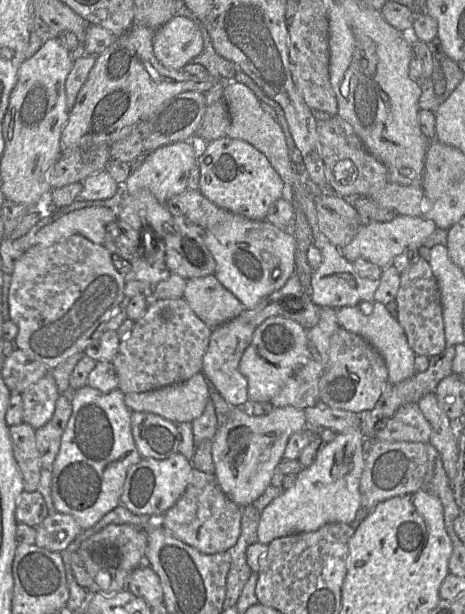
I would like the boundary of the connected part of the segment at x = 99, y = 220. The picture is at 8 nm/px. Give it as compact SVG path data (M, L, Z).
M98 206L77 209L38 231L32 239L32 246L48 247L73 234L103 245L108 224L116 220L117 210Z

